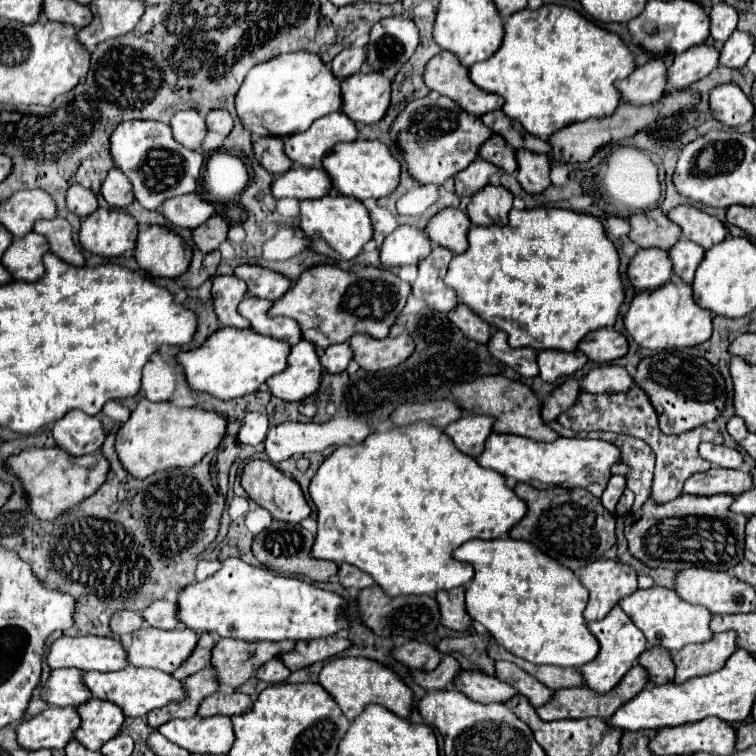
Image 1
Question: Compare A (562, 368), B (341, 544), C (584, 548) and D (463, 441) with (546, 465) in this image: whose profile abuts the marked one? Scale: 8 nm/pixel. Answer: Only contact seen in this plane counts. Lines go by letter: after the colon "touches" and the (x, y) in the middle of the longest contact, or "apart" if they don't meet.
A: apart
B: touches (495, 471)
C: touches (576, 487)
D: touches (483, 446)

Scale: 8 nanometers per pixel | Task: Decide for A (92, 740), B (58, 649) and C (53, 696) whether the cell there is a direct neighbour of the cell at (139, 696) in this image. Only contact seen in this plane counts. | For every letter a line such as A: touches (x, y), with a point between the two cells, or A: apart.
A: touches (111, 703)
B: touches (106, 671)
C: touches (85, 685)

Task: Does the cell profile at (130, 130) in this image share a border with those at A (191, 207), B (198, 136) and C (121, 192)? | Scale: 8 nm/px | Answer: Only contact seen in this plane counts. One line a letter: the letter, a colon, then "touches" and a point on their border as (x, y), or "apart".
A: touches (177, 195)
B: touches (179, 141)
C: touches (128, 178)

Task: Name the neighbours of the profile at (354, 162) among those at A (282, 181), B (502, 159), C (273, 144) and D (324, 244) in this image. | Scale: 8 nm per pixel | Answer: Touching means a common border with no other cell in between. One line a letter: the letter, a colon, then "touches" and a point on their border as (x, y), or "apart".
A: touches (329, 177)
B: apart
C: apart
D: touches (348, 195)

